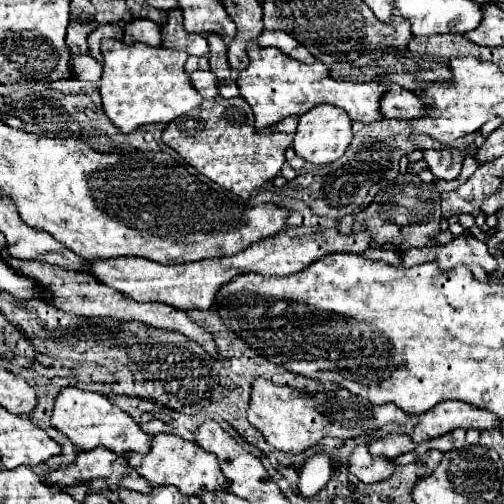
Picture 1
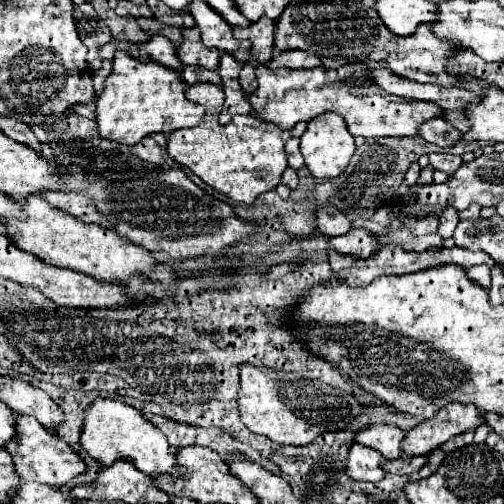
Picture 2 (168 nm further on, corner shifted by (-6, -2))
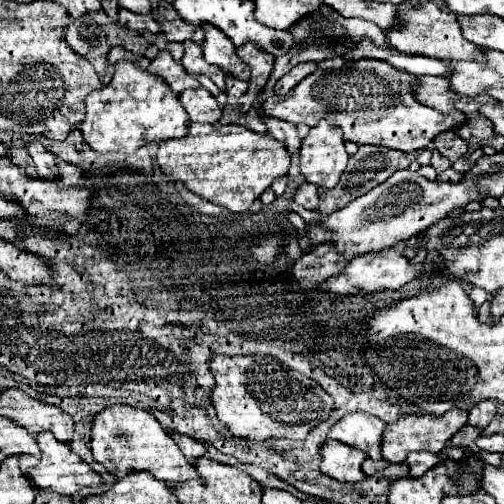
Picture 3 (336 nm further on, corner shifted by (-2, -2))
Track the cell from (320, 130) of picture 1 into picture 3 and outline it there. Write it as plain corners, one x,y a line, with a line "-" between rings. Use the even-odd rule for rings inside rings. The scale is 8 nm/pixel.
320,120
310,128
300,148
300,172
316,186
334,188
348,164
348,152
344,150
344,138
340,128

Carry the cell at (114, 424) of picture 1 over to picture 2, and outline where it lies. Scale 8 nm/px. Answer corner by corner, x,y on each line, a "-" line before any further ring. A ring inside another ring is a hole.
98,398
86,412
84,412
84,430
80,438
82,448
102,466
114,464
114,460
130,460
140,472
150,476
182,472
176,464
176,452
168,444
166,436
144,418
144,414
120,400

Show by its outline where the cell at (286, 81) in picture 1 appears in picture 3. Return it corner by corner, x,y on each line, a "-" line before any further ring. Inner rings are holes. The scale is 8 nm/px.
362,60
362,64
356,66
354,72
344,72
316,70
314,74
306,76
302,84
296,84
284,100
276,94
264,100
264,116
306,126
314,126
318,124
318,120
326,118
330,124
342,128
344,140
350,140
354,144
382,144
386,148
402,152
428,148
430,140
438,132
452,130
466,122
466,114
460,110
442,114
434,108
416,102
412,98
412,88
416,84
414,76
400,72
398,68
382,60

